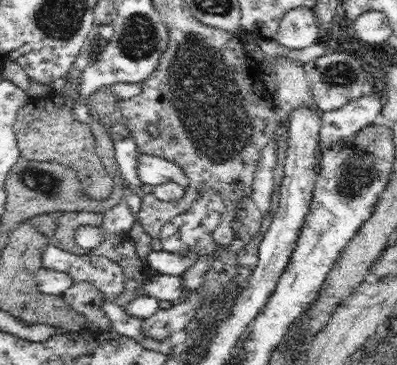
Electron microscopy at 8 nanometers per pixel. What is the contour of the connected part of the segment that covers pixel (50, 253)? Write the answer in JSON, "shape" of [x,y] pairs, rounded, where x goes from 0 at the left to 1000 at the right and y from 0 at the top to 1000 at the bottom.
{"shape":[[[118,668],[118,679],[113,679],[113,685],[108,685],[108,696],[103,696],[103,718],[108,732],[176,751],[186,773],[214,767],[227,773],[239,792],[259,803],[259,811],[264,811],[264,827],[287,827],[297,811],[315,797],[315,753],[310,751],[310,737],[305,737],[297,721],[254,701],[249,693],[222,693],[209,699],[184,696],[164,685],[154,685],[134,668]]]}

